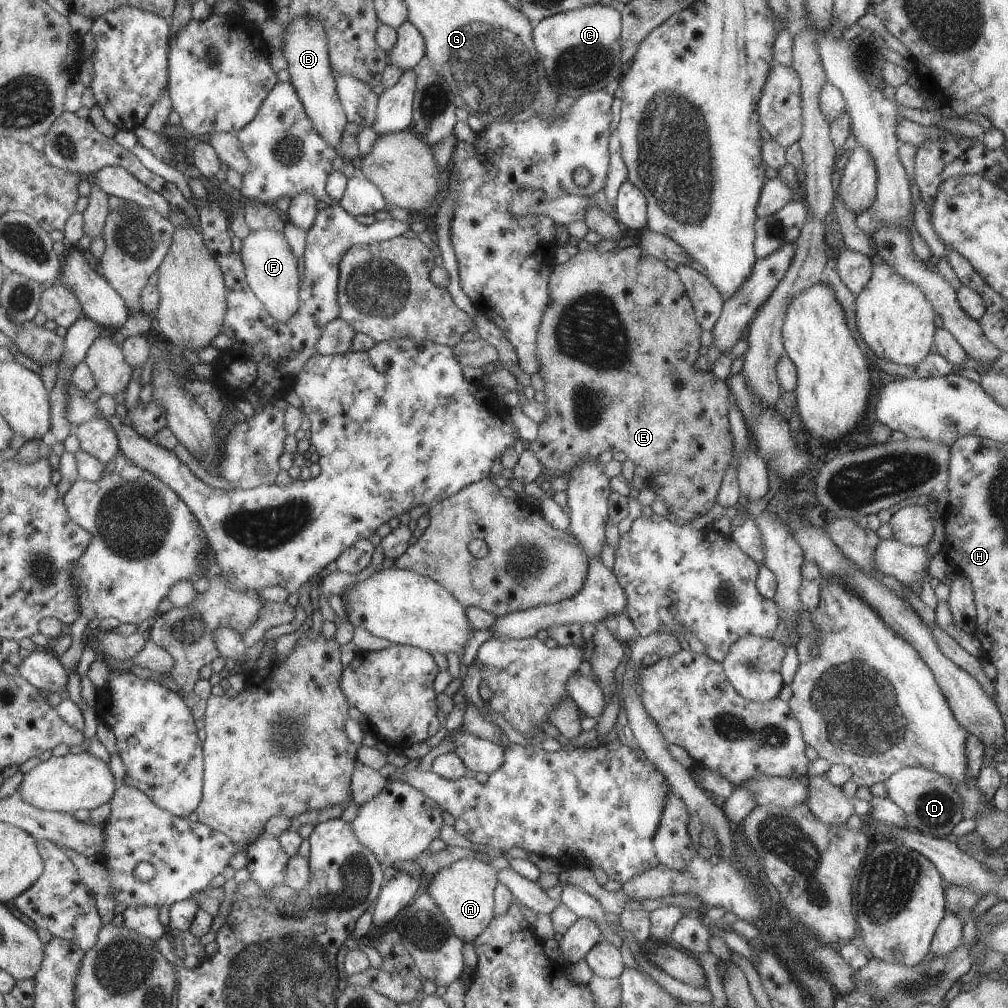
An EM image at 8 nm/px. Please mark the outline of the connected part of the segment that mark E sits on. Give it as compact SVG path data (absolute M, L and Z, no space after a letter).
M636 244L633 247L627 248L617 248L612 251L601 252L596 249L593 251L579 251L576 256L570 257L567 263L562 264L553 264L553 269L549 274L549 293L550 293L550 302L548 303L546 312L542 317L542 322L539 328L539 333L537 336L537 349L540 363L540 370L538 374L542 375L542 378L545 380L545 387L543 391L547 396L547 401L544 402L547 408L546 420L539 426L539 433L535 441L531 442L530 450L538 457L538 460L551 470L552 473L556 476L564 476L567 479L569 478L570 471L577 465L577 462L582 457L596 457L604 452L605 450L611 450L612 452L622 451L626 453L626 456L635 464L635 466L642 466L647 470L647 484L652 486L657 492L658 499L666 504L667 509L670 513L675 514L678 518L682 518L688 524L694 518L704 516L704 514L710 514L712 507L716 504L716 499L724 478L726 471L732 466L732 460L735 456L733 436L730 432L730 423L728 422L728 410L730 410L730 394L729 386L726 385L725 381L721 381L714 376L712 371L701 371L696 368L696 359L699 357L698 349L700 348L700 336L702 336L703 328L700 326L700 323L697 321L695 310L693 304L691 303L690 297L687 295L684 283L679 277L679 274L675 270L671 270L666 266L664 261L661 261L659 258L644 252L644 249Z

